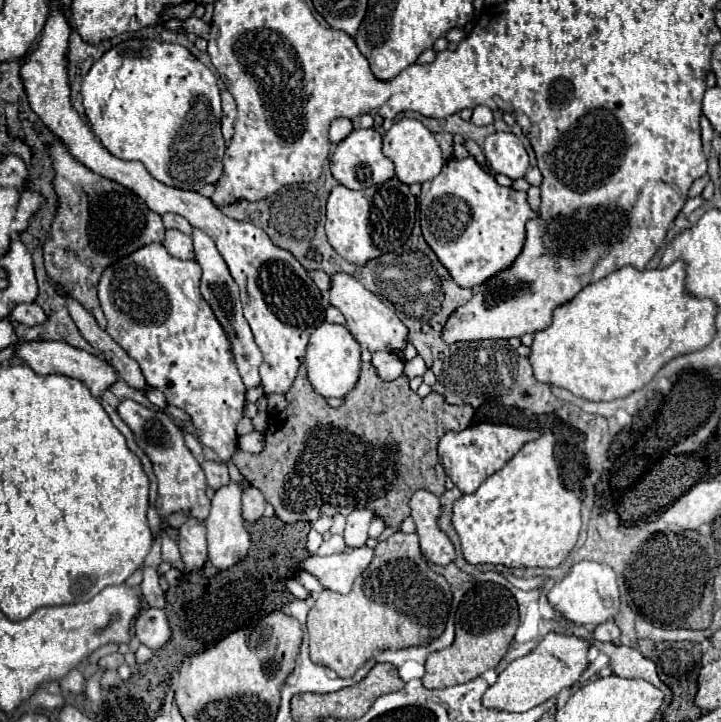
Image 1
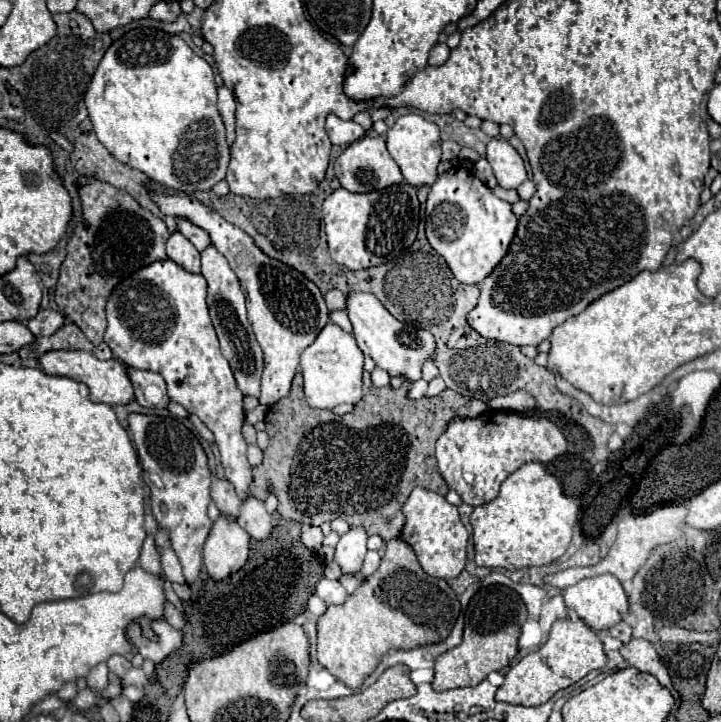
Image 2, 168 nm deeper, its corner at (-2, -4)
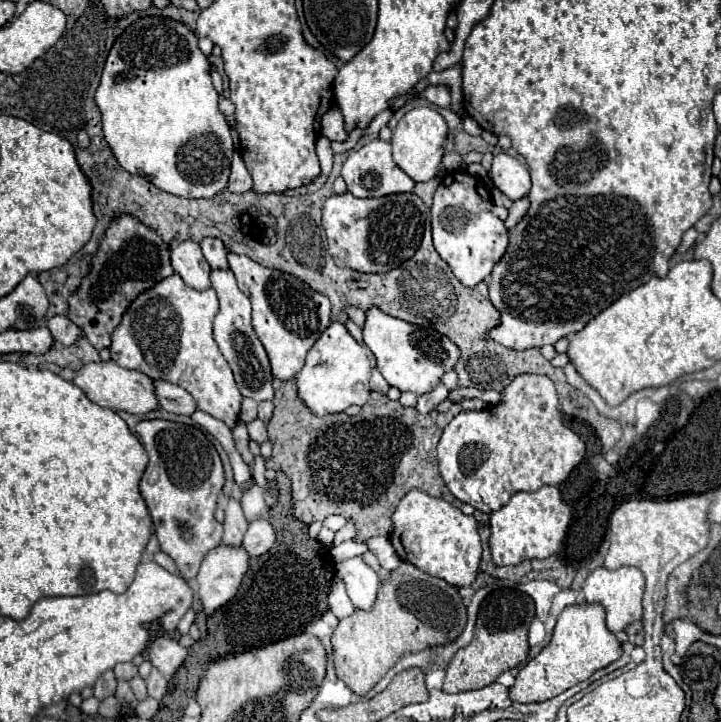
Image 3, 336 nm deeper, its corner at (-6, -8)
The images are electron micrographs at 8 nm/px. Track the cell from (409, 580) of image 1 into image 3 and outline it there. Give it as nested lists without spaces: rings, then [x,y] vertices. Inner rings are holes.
[[[400,562],[400,566],[390,572],[390,578],[386,582],[382,582],[380,590],[378,590],[378,598],[376,604],[370,612],[362,612],[356,610],[352,616],[342,618],[338,628],[334,630],[332,636],[332,646],[334,646],[334,668],[336,668],[336,676],[358,696],[368,694],[374,684],[406,654],[410,652],[420,652],[424,648],[430,646],[438,646],[438,644],[450,644],[454,642],[460,632],[466,626],[466,606],[458,594],[456,586],[450,586],[448,582],[434,578],[418,568],[414,568],[408,562]]]

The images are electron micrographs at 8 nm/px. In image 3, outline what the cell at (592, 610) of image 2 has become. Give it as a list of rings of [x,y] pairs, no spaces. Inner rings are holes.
[[[620,566],[616,570],[596,568],[584,582],[586,602],[600,602],[606,608],[606,624],[612,632],[620,632],[636,620],[642,620],[642,594],[644,594],[644,574],[636,566]]]

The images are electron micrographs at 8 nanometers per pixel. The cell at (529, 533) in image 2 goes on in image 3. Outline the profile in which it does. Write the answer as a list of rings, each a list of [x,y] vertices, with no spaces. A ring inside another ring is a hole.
[[[542,486],[536,492],[514,494],[504,508],[490,514],[490,548],[494,562],[498,566],[508,566],[556,554],[564,544],[571,519],[571,508],[560,498],[556,486]]]

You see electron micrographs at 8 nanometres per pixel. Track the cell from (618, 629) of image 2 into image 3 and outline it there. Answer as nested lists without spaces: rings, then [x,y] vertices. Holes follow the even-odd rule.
[[[634,622],[626,628],[628,632],[628,640],[634,644],[634,646],[642,646],[644,644],[644,628],[642,628],[642,622]]]

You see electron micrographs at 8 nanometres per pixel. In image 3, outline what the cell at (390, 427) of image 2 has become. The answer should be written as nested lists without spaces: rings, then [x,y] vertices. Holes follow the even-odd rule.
[[[290,378],[290,380],[274,380],[274,392],[276,392],[276,394],[274,394],[274,400],[272,400],[272,402],[274,402],[274,414],[272,414],[270,422],[268,422],[268,436],[270,436],[270,442],[272,442],[272,458],[266,460],[266,468],[280,470],[280,472],[284,472],[284,474],[290,478],[290,482],[292,482],[292,498],[294,498],[294,516],[296,516],[298,520],[302,520],[302,522],[306,522],[306,524],[312,524],[312,522],[316,522],[316,520],[322,522],[322,520],[324,520],[326,516],[330,516],[330,514],[342,514],[342,516],[354,520],[354,524],[356,524],[356,528],[358,528],[356,542],[364,542],[366,538],[372,538],[372,536],[388,536],[388,534],[390,534],[390,512],[394,512],[394,508],[398,506],[398,500],[400,500],[406,492],[410,492],[412,488],[418,488],[418,490],[422,490],[422,492],[426,492],[426,494],[430,494],[430,496],[446,498],[446,500],[448,500],[450,504],[454,504],[456,508],[462,508],[462,502],[456,500],[456,498],[448,492],[448,488],[446,488],[446,484],[444,484],[444,480],[442,480],[442,476],[440,476],[440,472],[438,472],[436,446],[438,446],[438,440],[440,440],[440,434],[442,434],[444,426],[446,426],[458,412],[462,412],[462,410],[482,410],[482,408],[486,406],[482,400],[472,398],[472,400],[464,400],[464,402],[460,402],[460,404],[454,404],[454,402],[450,402],[450,400],[446,398],[444,402],[440,402],[440,406],[438,406],[434,412],[430,412],[430,414],[420,414],[416,408],[404,408],[400,402],[392,402],[386,394],[372,392],[368,404],[362,408],[362,412],[360,412],[358,416],[348,416],[348,414],[344,414],[344,412],[342,412],[342,414],[330,414],[330,416],[314,416],[314,414],[302,404],[302,400],[298,400],[296,378]]]

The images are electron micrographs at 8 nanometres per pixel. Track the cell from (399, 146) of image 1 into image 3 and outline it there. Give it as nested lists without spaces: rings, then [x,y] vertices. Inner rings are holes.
[[[420,106],[420,108],[412,108],[410,112],[406,112],[392,136],[392,152],[394,152],[394,162],[414,180],[414,182],[428,182],[436,176],[438,172],[438,164],[442,160],[444,154],[444,140],[446,140],[448,128],[446,128],[446,120],[428,106]]]

